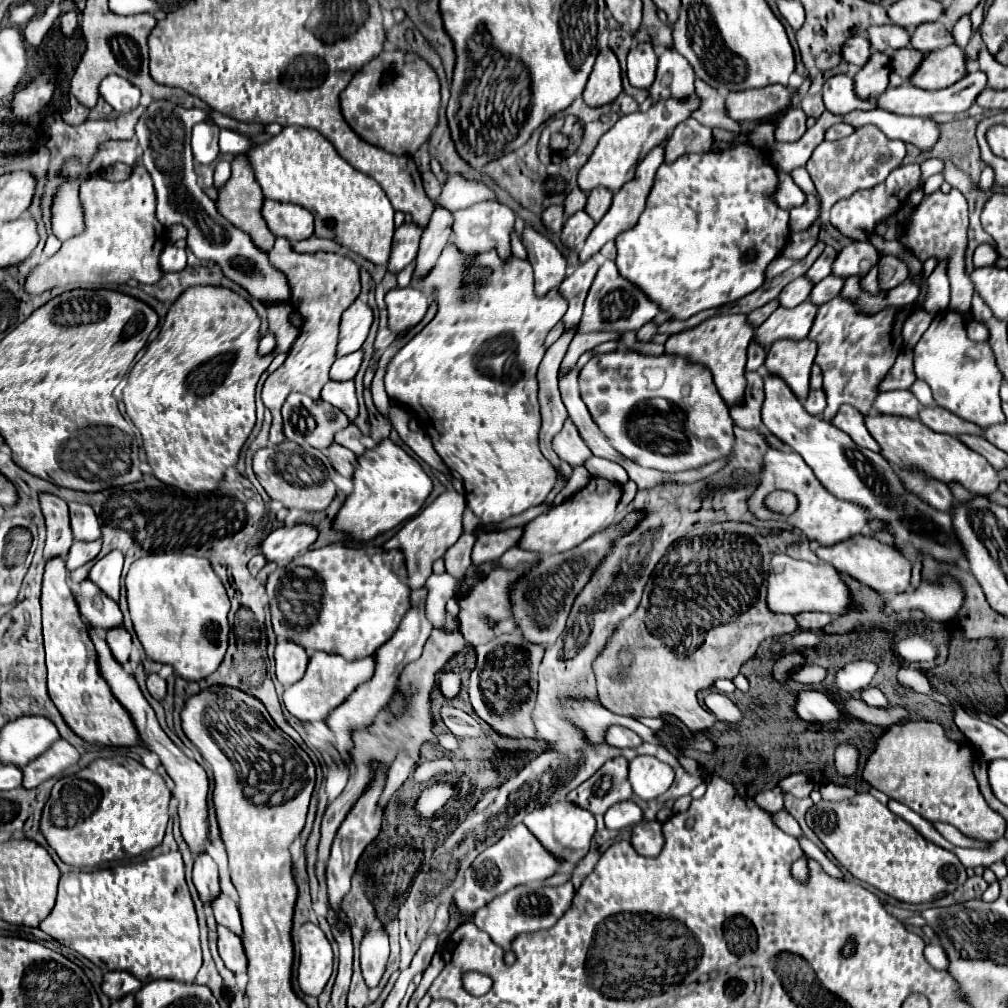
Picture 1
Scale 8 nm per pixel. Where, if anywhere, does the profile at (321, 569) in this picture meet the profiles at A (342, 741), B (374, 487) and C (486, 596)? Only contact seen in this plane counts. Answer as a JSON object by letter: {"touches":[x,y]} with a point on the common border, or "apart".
{"A":{"touches":[397,626]},"B":{"touches":[360,543]},"C":"apart"}

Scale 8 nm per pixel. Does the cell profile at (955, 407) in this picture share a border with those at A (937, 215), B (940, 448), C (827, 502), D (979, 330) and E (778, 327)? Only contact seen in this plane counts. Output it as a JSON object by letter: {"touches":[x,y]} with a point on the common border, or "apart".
{"A":{"touches":[955,311]},"B":"apart","C":"apart","D":{"touches":[968,335]},"E":"apart"}

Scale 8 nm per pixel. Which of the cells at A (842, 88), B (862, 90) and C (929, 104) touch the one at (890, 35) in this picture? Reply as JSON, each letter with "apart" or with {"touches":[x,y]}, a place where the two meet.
{"A":"apart","B":{"touches":[881,51]},"C":"apart"}

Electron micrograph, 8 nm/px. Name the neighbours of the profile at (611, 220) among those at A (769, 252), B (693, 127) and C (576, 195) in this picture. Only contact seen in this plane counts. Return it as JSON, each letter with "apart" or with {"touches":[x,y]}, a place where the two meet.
{"A":{"touches":[645,204]},"B":{"touches":[663,153]},"C":"apart"}

